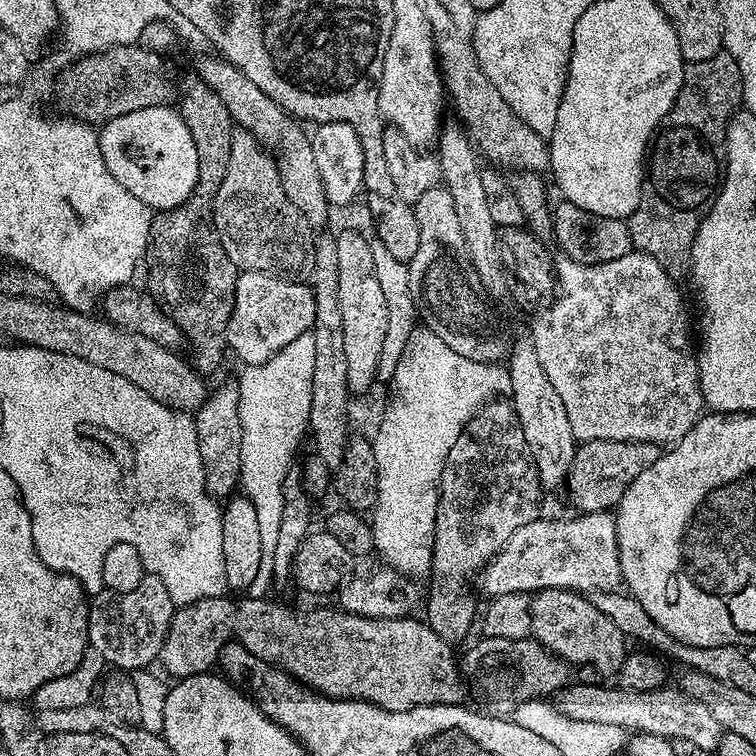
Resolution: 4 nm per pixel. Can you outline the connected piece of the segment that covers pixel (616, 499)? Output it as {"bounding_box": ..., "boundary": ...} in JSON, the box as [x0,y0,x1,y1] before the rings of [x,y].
{"bounding_box":[566,440,662,513],"boundary":[[[586,440],[577,447],[566,481],[566,493],[577,513],[607,512],[619,504],[624,489],[662,454],[659,444],[633,440]]]}

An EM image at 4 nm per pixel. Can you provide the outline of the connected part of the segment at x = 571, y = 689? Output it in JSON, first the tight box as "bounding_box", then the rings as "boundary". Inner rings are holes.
{"bounding_box":[554,682,722,753],"boundary":[[[572,682],[555,697],[554,703],[562,714],[578,722],[603,722],[610,726],[622,726],[629,733],[654,734],[667,740],[694,742],[702,750],[715,753],[722,735],[720,723],[702,702],[694,702],[685,692],[665,686],[649,692],[635,692],[619,686],[586,686]]]}

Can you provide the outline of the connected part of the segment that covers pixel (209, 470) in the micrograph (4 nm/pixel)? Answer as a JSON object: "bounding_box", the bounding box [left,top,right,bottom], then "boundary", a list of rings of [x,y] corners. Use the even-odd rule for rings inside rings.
{"bounding_box":[194,382,242,498],"boundary":[[[236,382],[220,384],[216,389],[207,393],[206,399],[194,413],[196,429],[198,430],[198,450],[202,454],[204,467],[204,481],[208,493],[214,498],[228,498],[237,491],[240,482],[241,449],[242,449],[242,423],[239,418],[239,386]]]}

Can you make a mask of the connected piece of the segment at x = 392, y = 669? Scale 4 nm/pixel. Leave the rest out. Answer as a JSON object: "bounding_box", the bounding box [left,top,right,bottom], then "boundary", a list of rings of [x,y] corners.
{"bounding_box":[159,595,465,712],"boundary":[[[227,595],[215,596],[185,604],[173,611],[170,630],[166,634],[159,659],[172,678],[196,676],[199,672],[209,671],[219,661],[224,644],[234,637],[236,642],[250,650],[252,656],[289,672],[304,687],[331,700],[366,700],[391,712],[410,710],[423,704],[465,703],[465,681],[458,667],[458,656],[452,653],[455,652],[453,645],[438,638],[438,634],[434,634],[434,630],[423,619],[383,620],[355,616],[343,610],[308,612],[300,617],[294,609],[275,604],[271,598],[245,598],[237,604],[228,599]]]}

